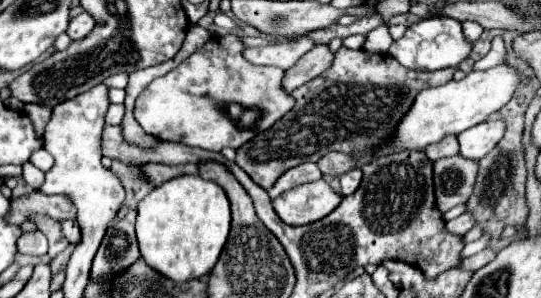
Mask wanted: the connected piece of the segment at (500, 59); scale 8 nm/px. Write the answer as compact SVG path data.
M495 37L495 39L493 39L491 51L489 51L485 57L481 57L479 61L475 61L475 69L481 71L481 69L495 67L495 65L499 65L499 63L505 63L505 57L507 57L505 45L501 43L501 37Z

